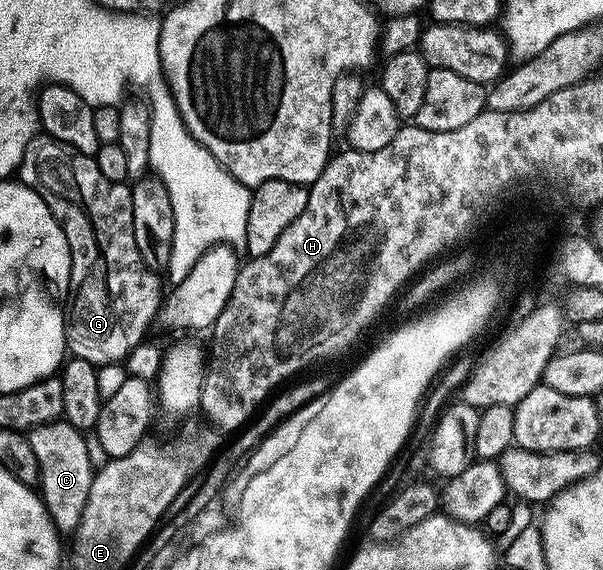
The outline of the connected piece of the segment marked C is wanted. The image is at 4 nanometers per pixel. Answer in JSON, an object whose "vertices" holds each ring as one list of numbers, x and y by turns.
{"vertices":[[61,418,54,421,53,424,40,424,37,428,31,429,27,433,30,446,34,450,34,458,38,458,40,467,40,482,38,485,39,495,42,497,48,517,56,526,57,533,64,532,75,533,80,527,80,519,84,513,86,502,90,498,90,486,94,475,92,468,92,456,88,453,88,444,85,437,75,428,70,426,67,420]]}

